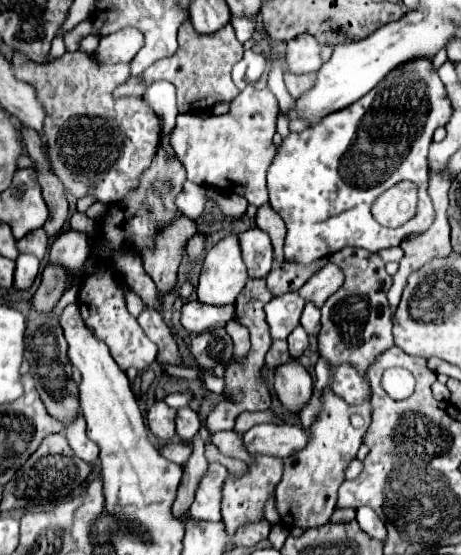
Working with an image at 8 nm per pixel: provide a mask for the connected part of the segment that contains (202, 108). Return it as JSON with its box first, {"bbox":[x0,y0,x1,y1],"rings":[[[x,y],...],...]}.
{"bbox":[142,21,244,113],"rings":[[[186,21],[180,27],[178,41],[180,41],[180,47],[178,47],[176,55],[172,55],[170,59],[152,63],[142,73],[144,83],[152,85],[154,81],[160,81],[160,79],[170,81],[178,93],[178,111],[180,113],[206,113],[206,111],[212,111],[212,107],[216,103],[222,103],[222,101],[230,103],[240,93],[238,87],[232,83],[230,71],[232,71],[234,63],[238,63],[242,59],[242,53],[244,53],[242,43],[234,35],[234,27],[228,23],[226,27],[222,27],[220,31],[212,33],[212,35],[200,35],[194,31],[192,23]]]}

